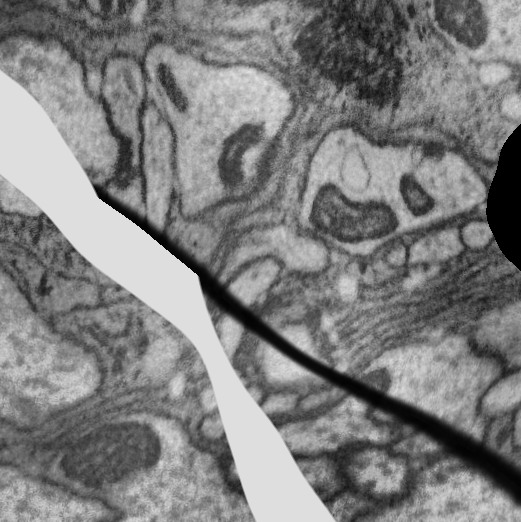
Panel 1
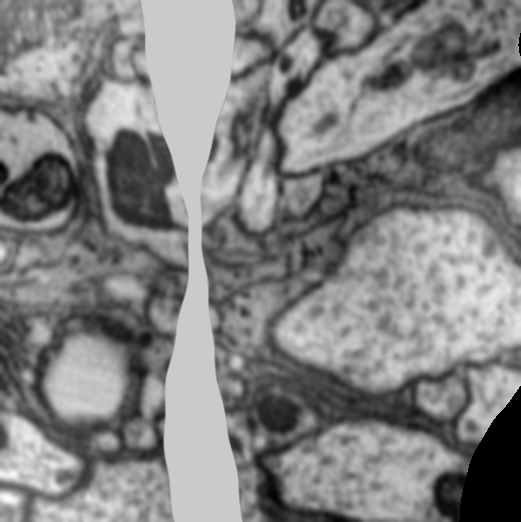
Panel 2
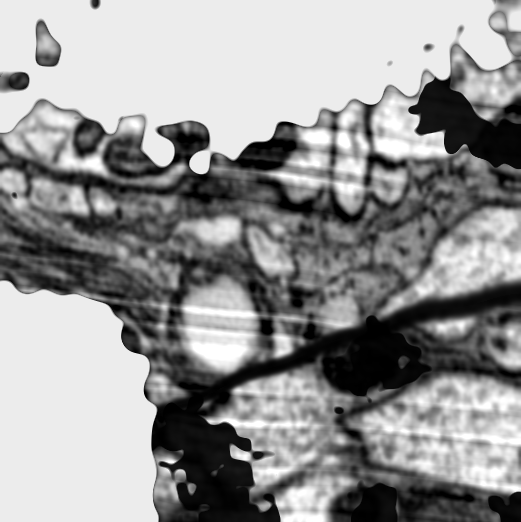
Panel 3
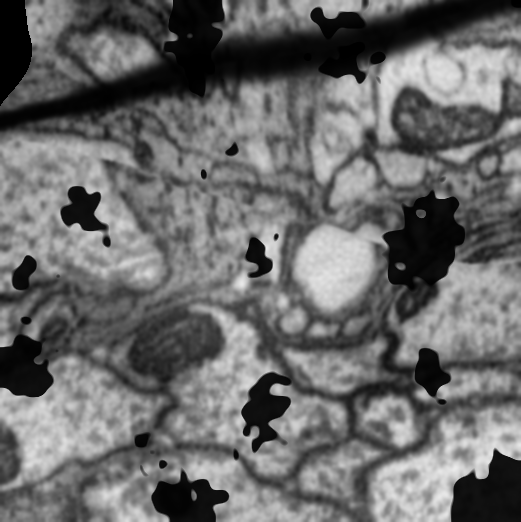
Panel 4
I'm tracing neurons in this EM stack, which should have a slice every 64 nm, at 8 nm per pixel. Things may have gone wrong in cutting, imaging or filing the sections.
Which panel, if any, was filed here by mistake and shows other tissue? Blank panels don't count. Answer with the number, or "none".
none

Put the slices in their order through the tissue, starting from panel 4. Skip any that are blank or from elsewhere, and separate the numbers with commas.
4, 1, 3, 2

